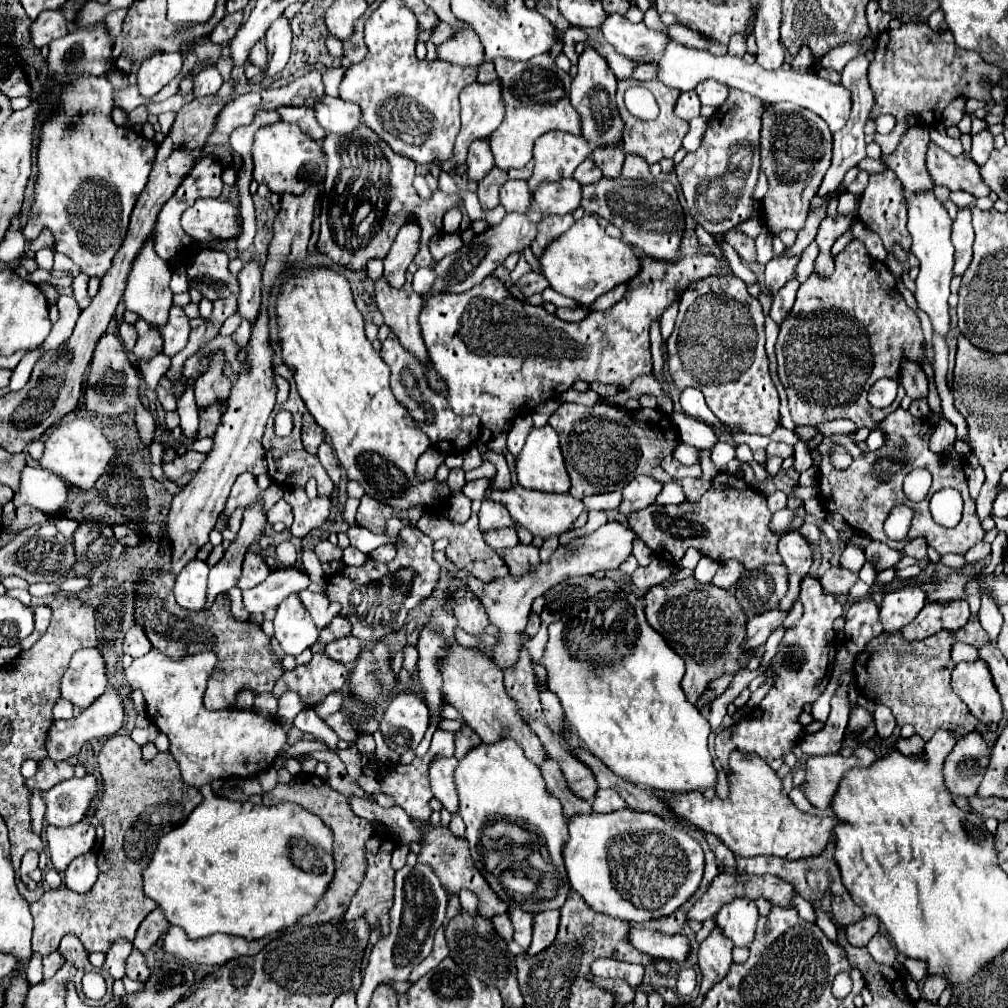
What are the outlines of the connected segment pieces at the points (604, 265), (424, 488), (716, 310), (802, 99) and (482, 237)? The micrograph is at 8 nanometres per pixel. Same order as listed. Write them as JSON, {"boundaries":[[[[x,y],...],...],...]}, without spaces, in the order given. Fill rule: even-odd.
{"boundaries":[[[[584,214],[580,220],[574,222],[570,230],[550,240],[538,262],[542,276],[556,292],[576,300],[580,306],[586,308],[590,308],[592,302],[610,288],[628,282],[632,276],[638,274],[638,258],[634,248],[624,244],[622,240],[610,238],[592,214]]],[[[324,266],[308,270],[296,268],[296,276],[290,272],[288,280],[280,286],[280,296],[276,300],[276,320],[278,344],[284,364],[294,372],[300,398],[304,400],[318,426],[328,434],[340,464],[348,472],[348,478],[360,482],[366,494],[374,500],[390,504],[398,510],[408,510],[412,506],[430,508],[434,504],[434,490],[450,498],[446,484],[438,484],[436,480],[418,482],[414,476],[416,460],[430,448],[430,440],[424,432],[418,432],[408,412],[396,404],[390,390],[390,370],[364,336],[364,320],[352,300],[350,282],[342,274]]],[[[716,274],[694,280],[680,296],[680,312],[674,332],[666,340],[666,368],[674,386],[682,392],[692,386],[702,390],[708,408],[723,423],[742,426],[748,434],[770,436],[780,424],[778,390],[768,374],[768,356],[764,350],[764,312],[756,298],[746,292],[746,284],[734,274]]],[[[670,40],[666,44],[666,50],[662,52],[662,58],[658,60],[650,60],[648,64],[652,64],[656,68],[656,78],[658,82],[666,84],[668,88],[676,88],[680,92],[686,90],[694,90],[702,80],[714,78],[730,88],[736,90],[744,90],[756,98],[760,98],[762,102],[792,102],[800,108],[812,110],[814,114],[822,116],[824,112],[824,120],[828,122],[830,131],[833,133],[840,130],[848,116],[850,116],[850,92],[846,92],[846,88],[842,88],[842,84],[830,84],[828,80],[822,80],[814,74],[802,74],[802,72],[794,72],[794,70],[766,70],[760,64],[748,64],[742,58],[732,58],[732,56],[712,56],[710,52],[704,50],[692,50],[686,48],[684,44]]],[[[510,212],[502,218],[502,222],[490,226],[488,230],[484,230],[482,234],[476,234],[468,244],[464,244],[456,254],[450,254],[446,258],[442,258],[440,262],[434,264],[434,272],[436,272],[436,280],[432,284],[432,288],[422,294],[422,300],[426,304],[428,298],[436,296],[436,294],[462,294],[466,290],[470,290],[472,286],[480,284],[486,276],[490,276],[504,260],[508,254],[512,252],[522,252],[526,246],[530,246],[530,242],[536,238],[536,224],[528,220],[528,216],[518,214],[518,212]]]]}

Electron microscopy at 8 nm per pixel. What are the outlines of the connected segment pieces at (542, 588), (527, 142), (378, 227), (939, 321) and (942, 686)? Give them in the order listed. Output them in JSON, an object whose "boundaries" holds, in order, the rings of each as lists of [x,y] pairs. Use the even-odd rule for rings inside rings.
{"boundaries":[[[[614,520],[614,522],[608,522],[608,524],[600,526],[592,534],[574,538],[568,544],[560,544],[554,550],[554,554],[550,556],[548,562],[540,562],[536,566],[530,566],[528,574],[524,574],[524,576],[512,576],[512,574],[508,574],[508,576],[496,578],[492,582],[482,582],[478,578],[470,576],[468,572],[462,572],[462,570],[454,568],[454,564],[450,564],[450,560],[446,560],[444,552],[434,552],[434,560],[442,568],[446,568],[448,572],[452,572],[456,578],[464,580],[464,584],[484,604],[490,624],[500,630],[498,636],[496,636],[496,644],[492,646],[494,662],[502,670],[506,670],[506,668],[512,668],[518,662],[518,658],[520,658],[520,650],[524,646],[524,640],[520,636],[522,636],[522,632],[526,628],[528,614],[530,614],[530,604],[534,602],[534,598],[542,596],[546,590],[550,590],[554,584],[560,584],[562,580],[568,580],[568,578],[574,578],[574,576],[594,574],[596,570],[614,570],[614,568],[618,568],[632,554],[632,542],[636,538],[638,538],[638,534],[632,528],[628,528],[622,522]]],[[[548,52],[534,56],[534,60],[526,60],[526,62],[494,58],[494,68],[498,74],[498,82],[502,86],[502,102],[506,108],[502,124],[490,134],[490,146],[496,168],[508,170],[508,168],[526,166],[532,160],[534,140],[550,130],[568,130],[570,134],[580,136],[578,114],[570,106],[572,76],[560,70]]],[[[358,124],[350,134],[328,134],[322,148],[326,154],[326,178],[318,216],[318,250],[350,270],[364,272],[370,258],[384,258],[398,228],[410,214],[414,214],[420,224],[422,242],[428,242],[442,232],[444,212],[462,206],[458,194],[444,194],[442,190],[436,190],[434,198],[428,202],[420,200],[412,188],[416,164],[396,154],[366,124]]],[[[920,192],[920,194],[906,194],[906,204],[908,204],[908,230],[912,234],[912,252],[914,256],[920,260],[920,274],[916,278],[916,304],[922,312],[928,314],[930,322],[932,322],[932,330],[938,336],[946,336],[950,330],[950,314],[948,314],[948,296],[950,296],[950,280],[954,276],[952,268],[954,268],[954,246],[950,240],[950,224],[952,218],[948,216],[948,212],[944,210],[944,206],[936,200],[936,196],[932,192]]],[[[972,612],[968,624],[956,632],[938,632],[928,636],[926,640],[908,642],[900,632],[896,634],[880,634],[870,640],[856,656],[854,662],[854,676],[858,690],[874,700],[876,704],[884,704],[892,710],[896,724],[912,724],[916,734],[924,740],[930,740],[936,730],[946,728],[956,738],[976,730],[978,720],[970,714],[966,704],[954,696],[950,688],[950,672],[952,672],[952,658],[950,650],[954,642],[968,642],[974,648],[980,648],[988,642],[984,628],[978,622],[978,614]]]]}

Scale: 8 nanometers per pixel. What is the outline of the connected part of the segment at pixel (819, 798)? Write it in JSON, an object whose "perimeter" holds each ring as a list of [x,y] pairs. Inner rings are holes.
{"perimeter":[[[862,744],[854,748],[852,756],[842,754],[824,754],[824,756],[810,756],[804,762],[806,778],[802,782],[804,796],[822,816],[830,816],[830,800],[838,788],[842,776],[854,766],[870,766],[878,760],[878,754]]]}

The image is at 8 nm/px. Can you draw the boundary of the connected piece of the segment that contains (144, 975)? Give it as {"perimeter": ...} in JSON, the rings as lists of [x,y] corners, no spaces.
{"perimeter":[[[136,948],[132,950],[132,954],[130,954],[128,962],[126,962],[126,976],[130,980],[140,980],[140,982],[148,980],[148,976],[150,976],[150,970],[146,966],[146,960],[144,960],[142,952],[136,950]]]}

